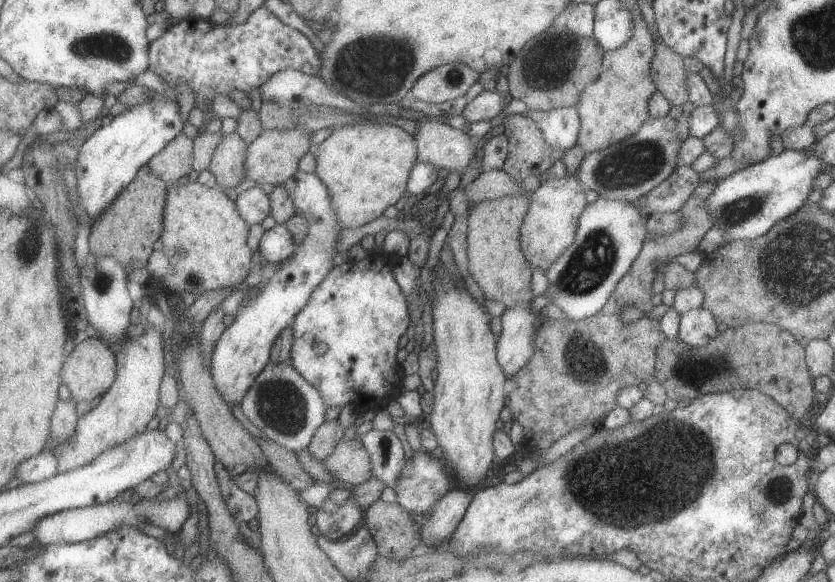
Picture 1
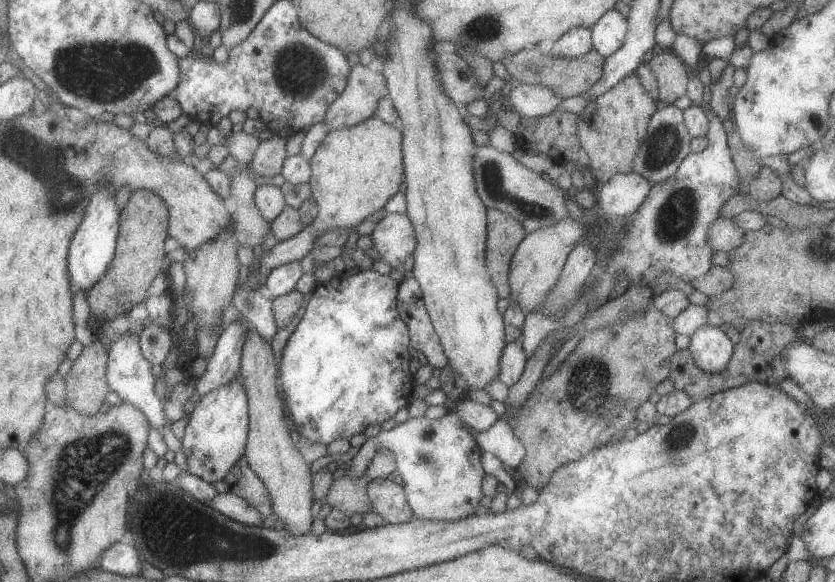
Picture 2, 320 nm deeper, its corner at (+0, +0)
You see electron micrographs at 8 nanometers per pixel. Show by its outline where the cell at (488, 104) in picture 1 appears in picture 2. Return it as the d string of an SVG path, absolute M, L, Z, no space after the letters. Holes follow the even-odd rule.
M509 83L503 90L508 98L509 110L521 117L542 117L552 113L562 99L553 89L534 83Z

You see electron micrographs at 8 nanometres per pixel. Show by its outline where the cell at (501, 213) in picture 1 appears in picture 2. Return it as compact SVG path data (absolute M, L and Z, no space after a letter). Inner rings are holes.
M486 209L484 259L498 298L509 297L510 260L525 235L524 228L512 216L497 209Z

